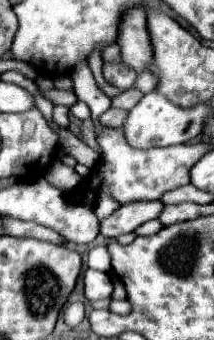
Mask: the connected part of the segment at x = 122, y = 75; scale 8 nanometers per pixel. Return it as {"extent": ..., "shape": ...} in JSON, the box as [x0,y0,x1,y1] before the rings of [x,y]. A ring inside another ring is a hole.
{"extent":[103,62,137,90],"shape":[[[103,62],[103,76],[109,84],[113,84],[121,90],[129,90],[129,88],[133,88],[133,82],[135,82],[137,74],[133,72],[133,68],[129,68],[123,62],[119,62],[119,64]]]}

